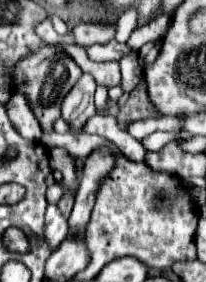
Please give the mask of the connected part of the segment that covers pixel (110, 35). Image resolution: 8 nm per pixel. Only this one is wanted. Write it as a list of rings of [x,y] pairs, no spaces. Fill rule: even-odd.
[[[78,24],[72,30],[78,46],[92,46],[92,44],[108,44],[114,40],[116,24]]]

